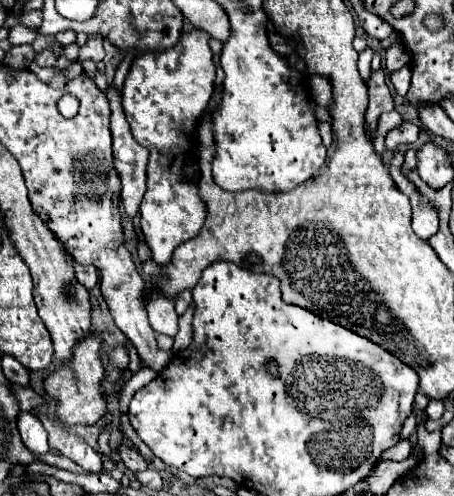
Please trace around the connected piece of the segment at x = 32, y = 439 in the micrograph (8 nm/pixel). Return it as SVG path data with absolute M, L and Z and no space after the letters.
M22 412L18 416L18 430L22 434L22 442L26 444L26 448L36 456L44 456L50 448L48 448L48 438L46 438L46 430L42 426L42 422L28 414L28 412Z

